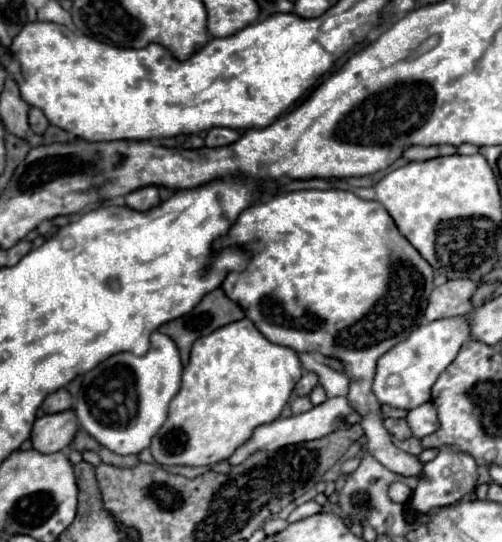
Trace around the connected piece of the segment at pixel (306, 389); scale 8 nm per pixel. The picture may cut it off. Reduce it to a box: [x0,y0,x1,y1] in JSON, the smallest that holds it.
[294,372,318,396]

